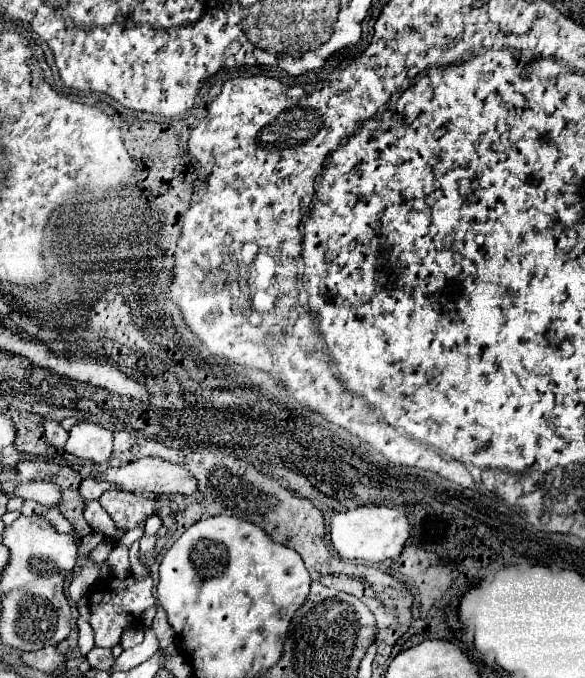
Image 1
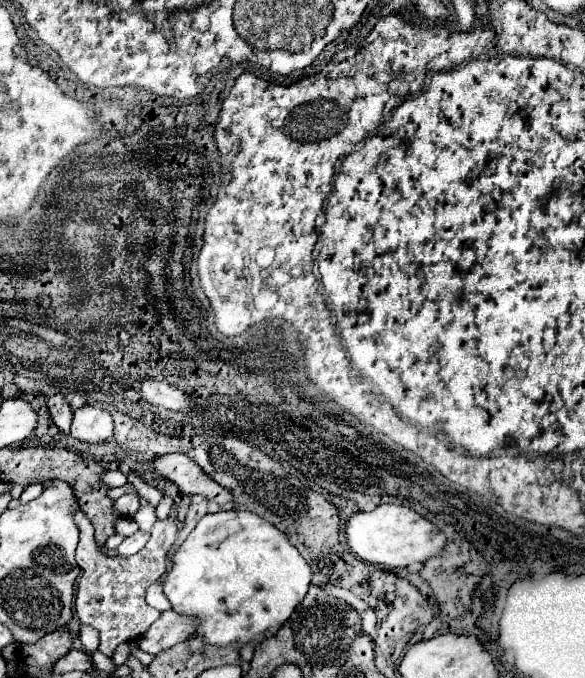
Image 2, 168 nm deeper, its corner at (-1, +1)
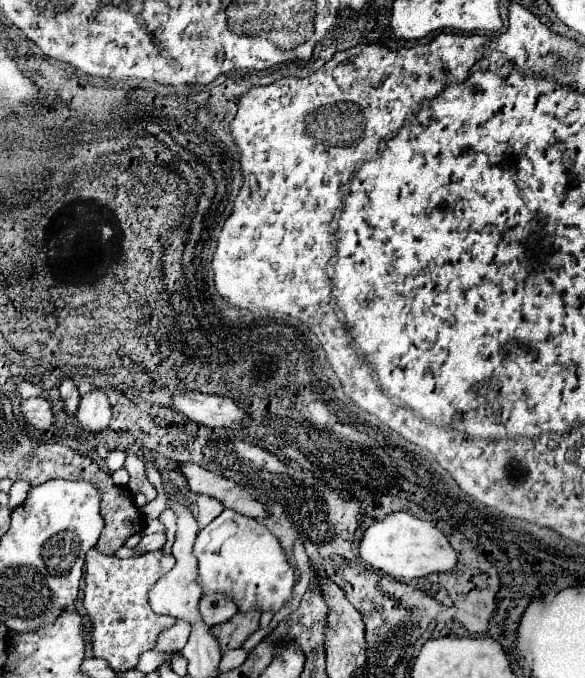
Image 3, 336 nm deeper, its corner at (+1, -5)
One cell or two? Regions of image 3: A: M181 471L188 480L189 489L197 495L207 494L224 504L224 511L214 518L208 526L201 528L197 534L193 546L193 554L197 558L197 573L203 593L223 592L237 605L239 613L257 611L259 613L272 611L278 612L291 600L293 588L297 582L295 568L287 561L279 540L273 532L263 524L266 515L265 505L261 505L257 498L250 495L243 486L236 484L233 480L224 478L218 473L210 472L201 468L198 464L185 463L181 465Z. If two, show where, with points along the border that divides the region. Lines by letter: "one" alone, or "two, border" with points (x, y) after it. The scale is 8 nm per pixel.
A: two, border (225, 509), (234, 509), (243, 515), (253, 516), (261, 520)

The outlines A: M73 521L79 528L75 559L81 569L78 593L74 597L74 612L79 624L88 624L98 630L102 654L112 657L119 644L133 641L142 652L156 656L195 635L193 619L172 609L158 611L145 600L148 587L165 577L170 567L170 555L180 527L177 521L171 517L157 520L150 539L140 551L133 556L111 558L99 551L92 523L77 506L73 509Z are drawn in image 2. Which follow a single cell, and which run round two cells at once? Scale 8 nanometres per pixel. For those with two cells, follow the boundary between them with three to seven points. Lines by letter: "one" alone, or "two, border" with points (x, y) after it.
A: two, border (161, 611), (149, 626), (136, 641)

